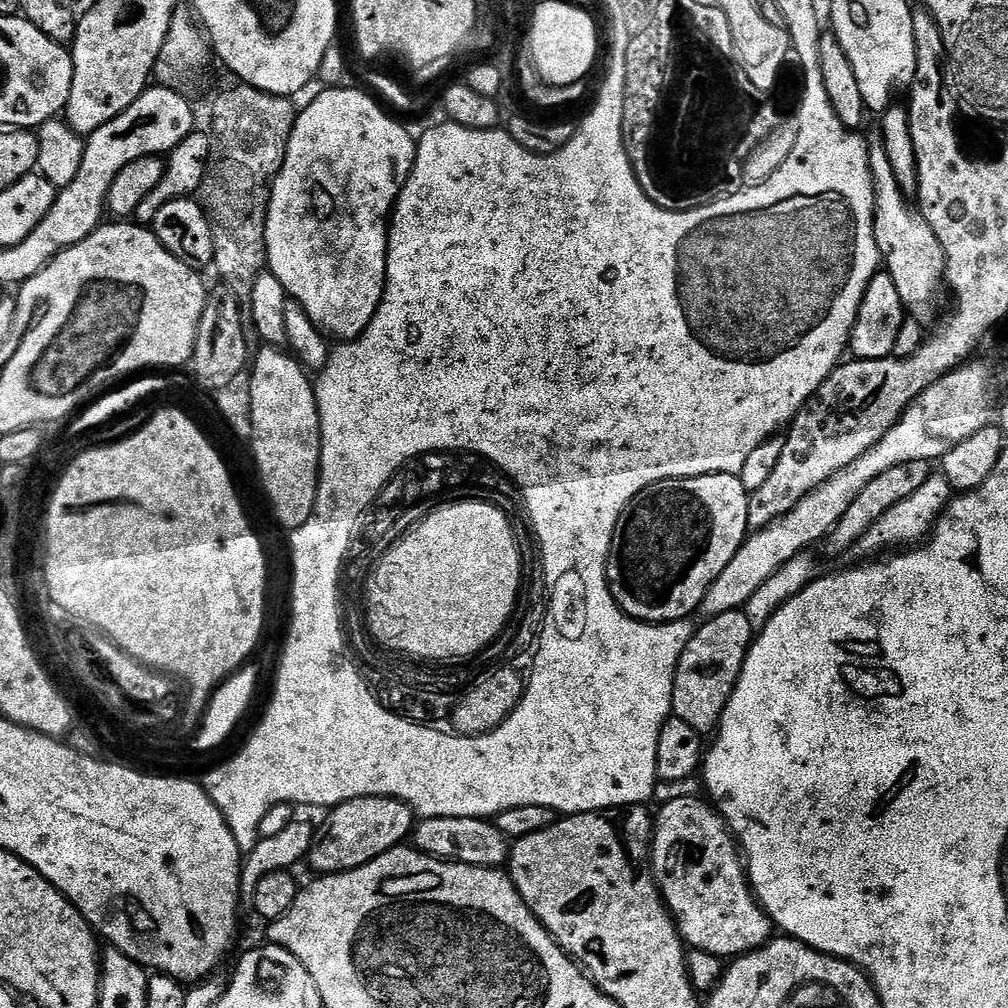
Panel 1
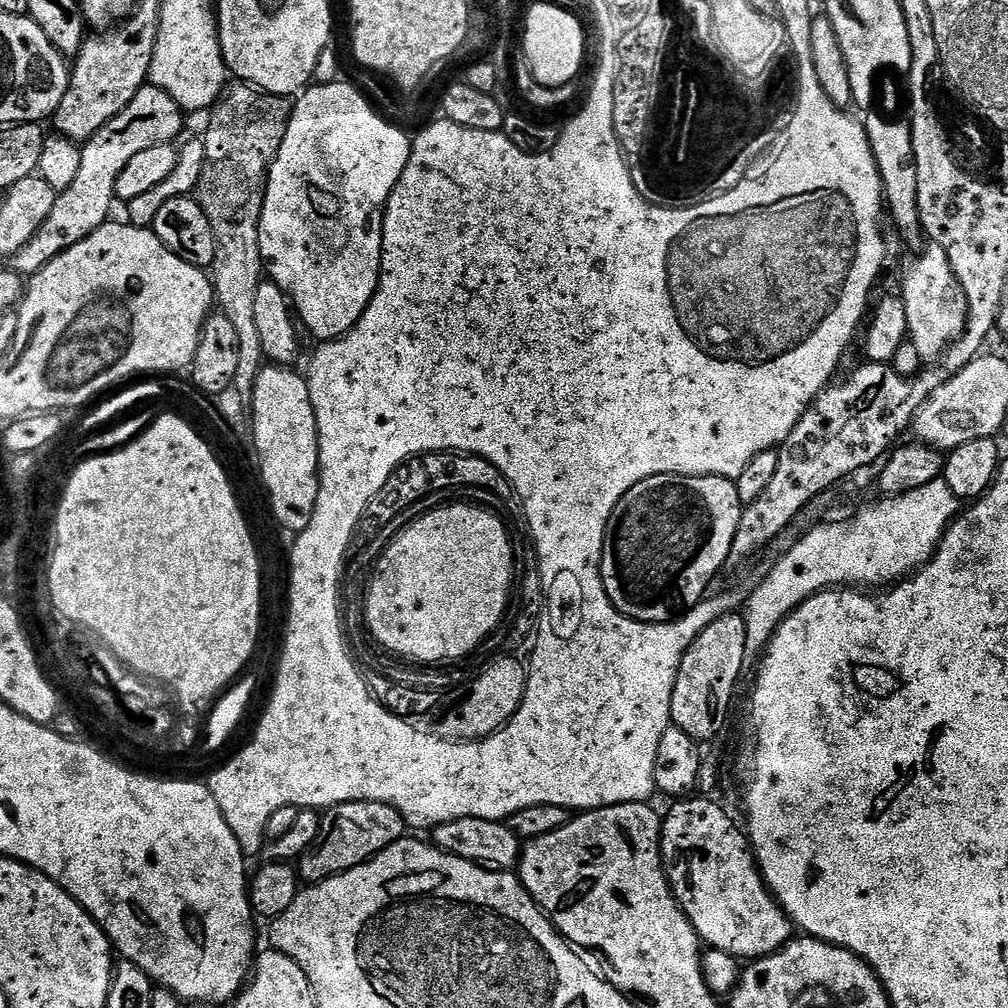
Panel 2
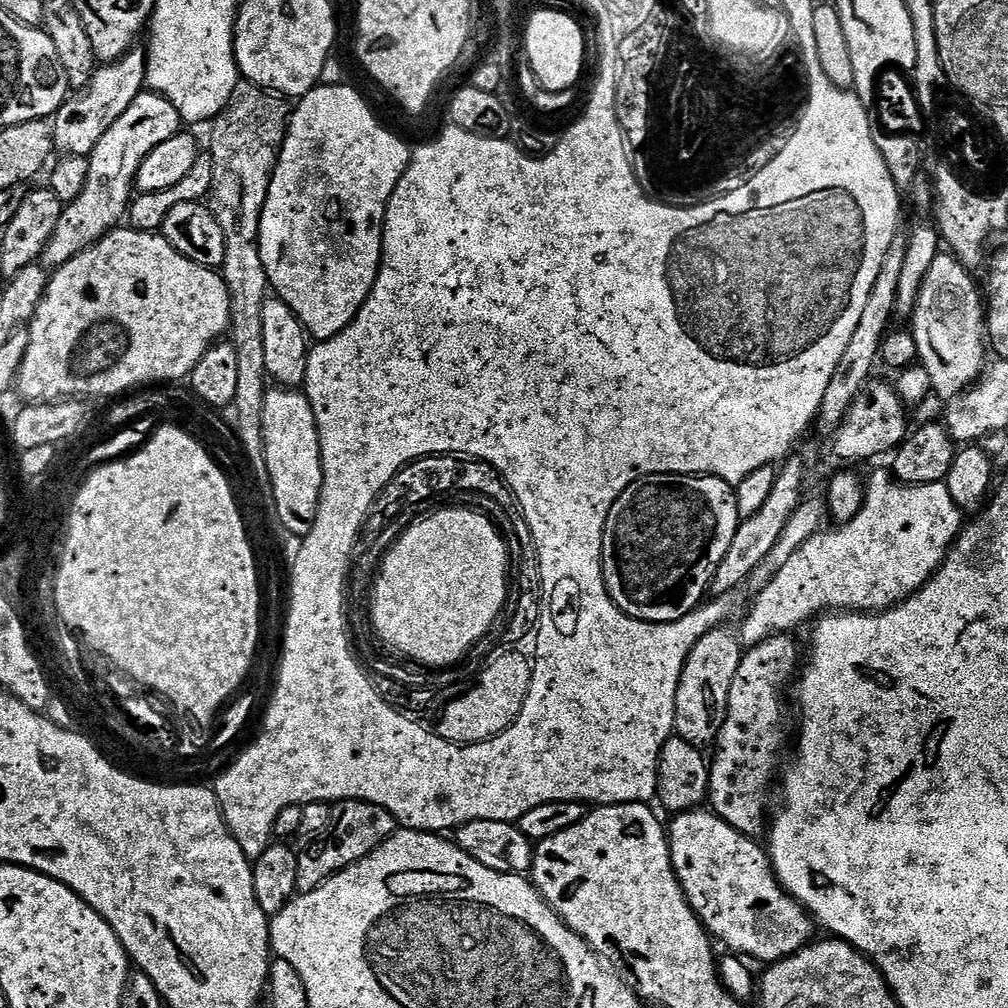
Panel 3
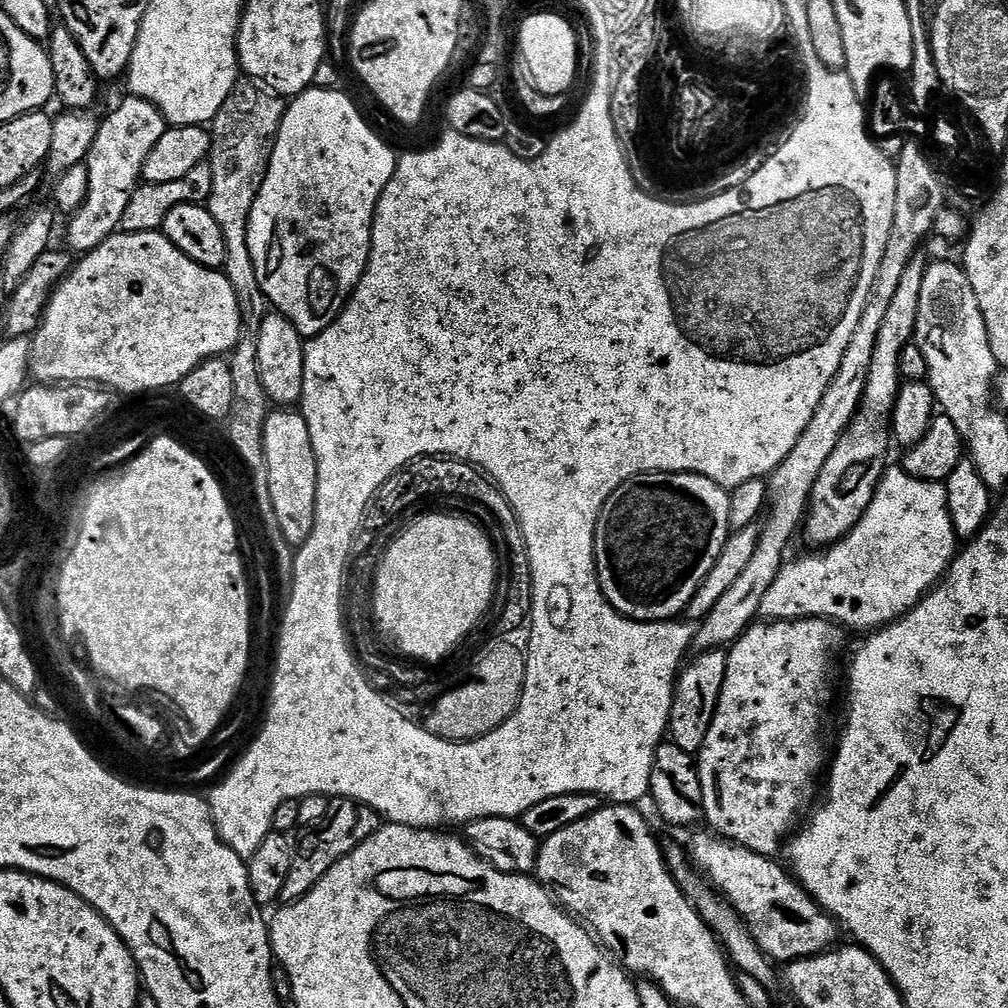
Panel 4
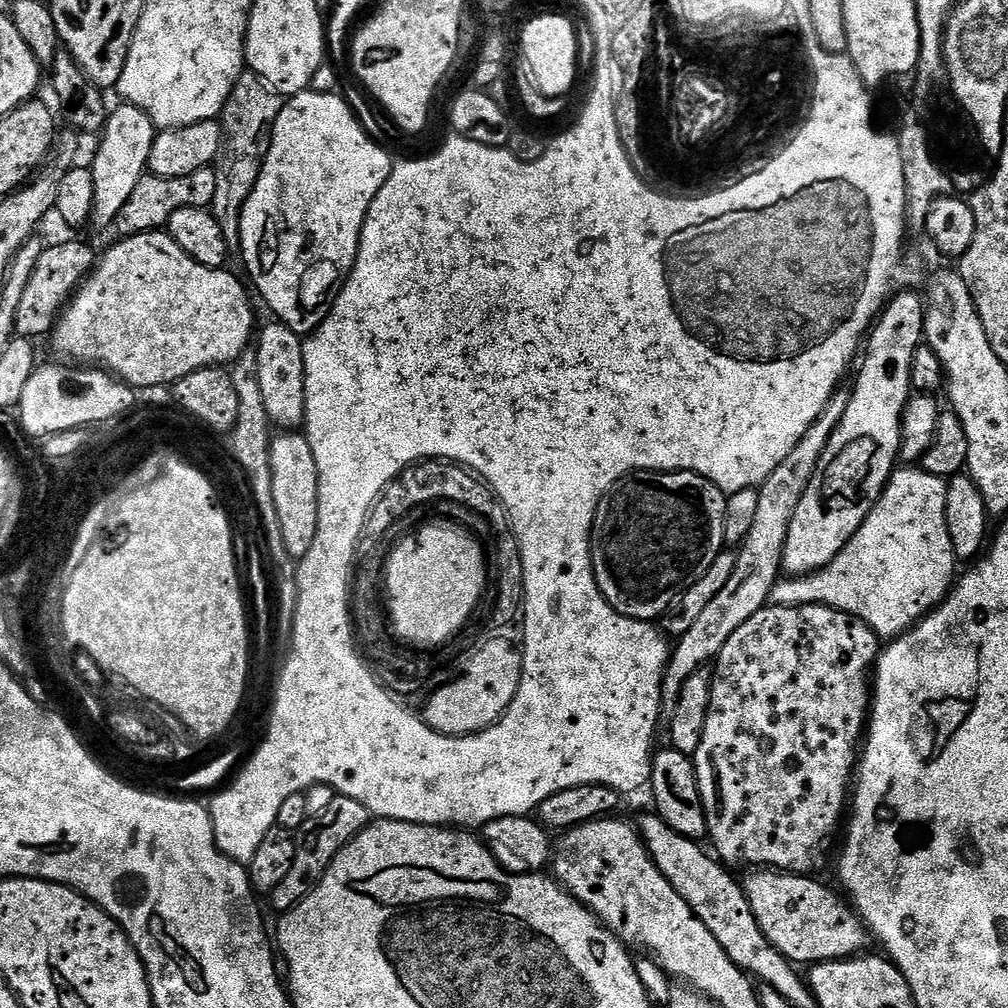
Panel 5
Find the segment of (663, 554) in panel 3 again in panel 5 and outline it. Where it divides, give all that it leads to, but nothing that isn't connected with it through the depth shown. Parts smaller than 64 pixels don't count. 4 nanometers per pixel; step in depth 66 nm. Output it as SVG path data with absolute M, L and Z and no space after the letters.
M637 472L619 480L602 498L596 511L596 521L592 523L592 569L596 575L598 586L604 597L610 602L610 606L614 606L614 610L630 617L631 620L659 621L664 613L679 600L680 595L694 582L698 582L698 578L702 578L702 574L706 574L706 570L710 570L710 562L714 562L714 558L718 558L718 554L725 547L724 527L726 526L727 505L728 496L724 491L693 472Z

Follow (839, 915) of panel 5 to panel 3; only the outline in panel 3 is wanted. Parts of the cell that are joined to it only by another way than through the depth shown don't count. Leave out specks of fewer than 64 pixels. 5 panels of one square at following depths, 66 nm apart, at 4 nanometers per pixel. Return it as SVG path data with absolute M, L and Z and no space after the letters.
M703 807L673 815L671 819L672 828L670 824L667 833L672 869L676 872L688 904L695 910L709 937L717 941L720 939L728 947L726 949L741 957L753 956L761 960L764 966L771 966L777 960L792 956L807 944L813 943L814 921L811 915L793 896L785 892L776 879L776 871L772 869L767 851L761 845L759 848L753 837L734 830L734 826L730 826L722 817Z

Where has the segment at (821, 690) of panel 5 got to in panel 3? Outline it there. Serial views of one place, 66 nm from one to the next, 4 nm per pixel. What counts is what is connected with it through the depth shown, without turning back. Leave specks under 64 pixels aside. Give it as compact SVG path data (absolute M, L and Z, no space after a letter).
M777 634L770 636L762 642L758 642L757 645L749 647L747 651L741 655L740 665L738 670L734 674L734 678L730 682L730 692L728 694L728 705L724 710L724 720L720 723L720 729L716 734L714 741L714 747L710 752L710 763L708 765L708 799L707 803L710 805L711 811L715 812L716 815L722 817L730 826L734 826L734 830L738 830L742 834L751 836L753 838L759 837L765 831L766 820L763 820L764 816L764 803L768 800L768 787L772 784L772 775L777 772L781 767L780 764L780 751L784 748L784 687L788 684L788 679L795 677L798 672L798 664L796 668L796 644L792 641L793 637L788 634Z

